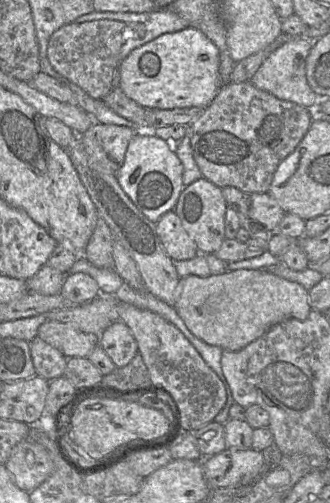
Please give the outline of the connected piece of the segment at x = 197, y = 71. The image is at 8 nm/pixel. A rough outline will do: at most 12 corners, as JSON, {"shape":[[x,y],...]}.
{"shape":[[200,30],[165,33],[119,65],[146,109],[208,107],[223,86]]}

